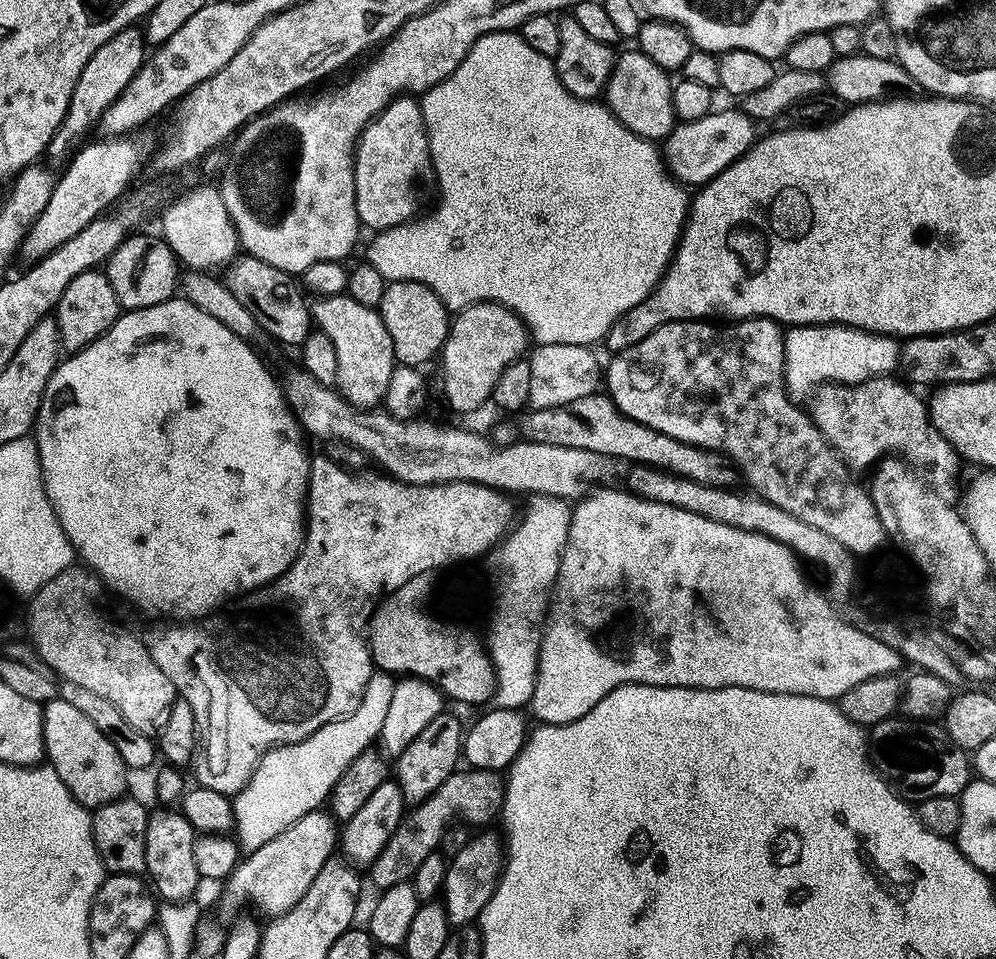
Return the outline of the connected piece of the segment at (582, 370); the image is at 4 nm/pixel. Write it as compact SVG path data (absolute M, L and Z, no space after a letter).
M577 342L537 345L528 356L531 366L531 405L535 408L562 408L580 398L595 395L602 384L602 366L587 345Z

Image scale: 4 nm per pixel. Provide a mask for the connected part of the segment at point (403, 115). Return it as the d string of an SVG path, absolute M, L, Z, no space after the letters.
M411 95L396 97L364 127L354 149L352 169L356 209L365 229L383 230L415 221L429 207L428 199L433 199L436 188L436 172L432 168L424 115Z

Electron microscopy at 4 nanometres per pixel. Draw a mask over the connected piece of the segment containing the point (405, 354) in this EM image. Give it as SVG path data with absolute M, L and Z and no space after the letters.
M413 280L385 283L378 311L390 334L390 342L394 342L394 354L401 365L420 368L441 355L448 337L450 309L438 294L434 294L434 290L430 290L430 286Z

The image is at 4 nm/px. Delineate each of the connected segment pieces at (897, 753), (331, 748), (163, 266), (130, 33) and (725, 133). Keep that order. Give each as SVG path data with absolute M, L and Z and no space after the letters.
M889 718L873 725L867 737L868 759L880 777L909 802L943 796L959 797L973 779L974 768L969 753L956 745L939 723Z
M378 670L366 686L362 702L348 716L322 726L296 744L272 748L260 759L260 765L248 779L248 784L232 800L236 819L234 836L245 853L252 853L266 845L329 799L332 787L352 760L377 743L395 689L396 680L388 677L384 670Z
M129 235L104 264L108 281L118 295L121 309L125 311L158 305L171 299L179 287L180 263L168 244L158 236L136 235Z
M135 24L112 35L91 55L90 61L79 75L78 82L75 83L74 94L71 95L70 106L63 122L48 141L47 159L54 162L65 161L70 154L70 151L67 151L99 123L102 113L120 96L144 63L144 48L146 49L146 38L143 29Z
M732 108L726 109L725 112L713 110L697 120L686 120L677 123L669 136L662 142L662 155L668 171L672 174L673 180L685 186L691 186L691 184L703 186L718 174L722 174L722 170L729 168L739 156L746 154L749 148L756 143L757 139L758 131L756 132L751 118L746 113L735 112Z

